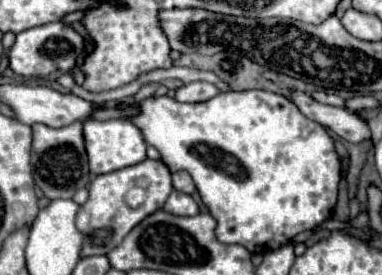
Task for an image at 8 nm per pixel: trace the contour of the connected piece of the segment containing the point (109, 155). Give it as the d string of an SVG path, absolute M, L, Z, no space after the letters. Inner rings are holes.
M124 119L110 121L84 121L84 137L86 137L86 153L92 175L110 173L128 165L136 165L146 159L146 143L136 125Z

